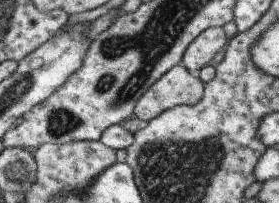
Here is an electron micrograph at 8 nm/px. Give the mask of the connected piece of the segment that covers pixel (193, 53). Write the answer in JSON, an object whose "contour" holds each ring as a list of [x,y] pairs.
{"contour":[[[209,27],[203,30],[184,50],[180,64],[190,73],[197,74],[202,66],[212,64],[213,56],[226,46],[228,39],[222,27]]]}

